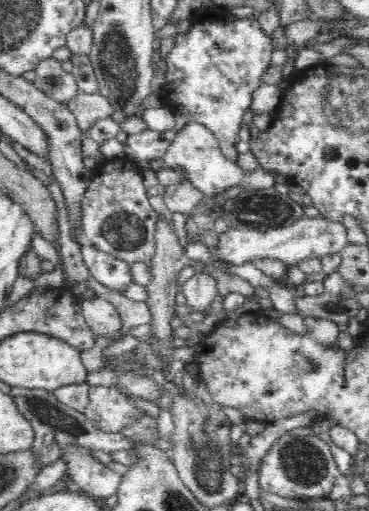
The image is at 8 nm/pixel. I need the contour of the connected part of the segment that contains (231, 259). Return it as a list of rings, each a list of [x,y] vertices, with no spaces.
[[[305,216],[300,218],[300,220],[296,220],[294,224],[290,224],[290,226],[276,226],[272,227],[272,230],[266,230],[266,232],[261,232],[260,230],[240,230],[239,228],[228,226],[228,230],[219,235],[218,248],[210,249],[210,253],[216,257],[217,261],[225,262],[227,266],[242,266],[242,264],[258,259],[268,258],[282,261],[288,267],[308,258],[322,258],[326,255],[340,253],[340,250],[343,250],[347,244],[348,231],[346,231],[343,222],[329,222],[326,218],[308,218]]]

